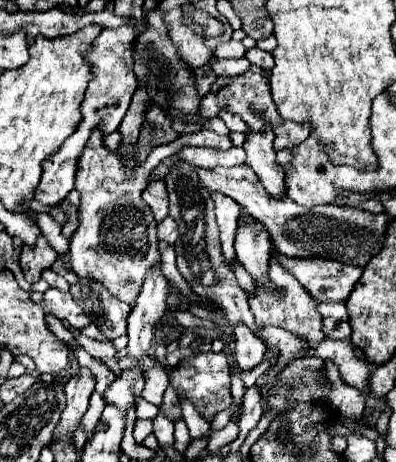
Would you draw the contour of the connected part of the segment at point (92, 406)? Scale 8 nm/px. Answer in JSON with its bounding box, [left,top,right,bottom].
[81,392,104,440]

